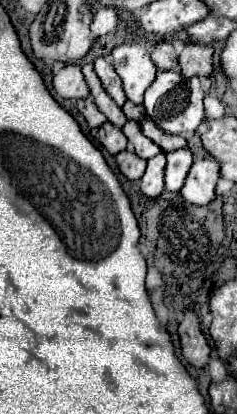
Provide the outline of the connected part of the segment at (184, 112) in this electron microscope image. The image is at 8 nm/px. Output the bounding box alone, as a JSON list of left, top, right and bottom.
[145,71,203,135]

